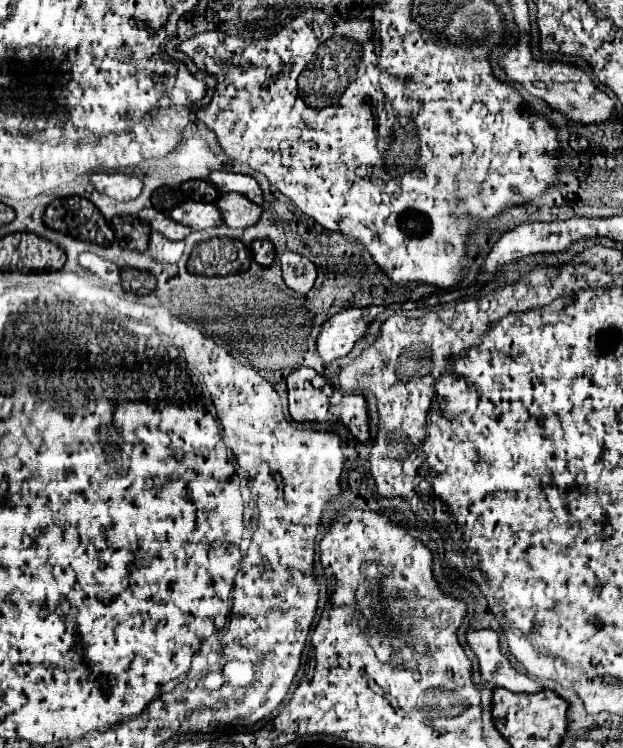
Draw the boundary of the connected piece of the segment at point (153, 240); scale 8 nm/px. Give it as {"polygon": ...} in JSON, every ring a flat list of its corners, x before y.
{"polygon":[[160,232,150,234,150,256,160,264,176,264,182,258,184,242,172,242]]}

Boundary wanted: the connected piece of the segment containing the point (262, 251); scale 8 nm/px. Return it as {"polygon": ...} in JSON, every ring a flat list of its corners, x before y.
{"polygon":[[254,240,250,244,250,254,260,266,270,266,274,262,274,246,268,240]]}

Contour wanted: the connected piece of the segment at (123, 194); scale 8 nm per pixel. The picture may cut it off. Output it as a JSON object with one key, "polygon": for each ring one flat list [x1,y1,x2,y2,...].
{"polygon":[[94,174,90,184,100,192,118,202,134,200,142,192,142,182,126,174]]}

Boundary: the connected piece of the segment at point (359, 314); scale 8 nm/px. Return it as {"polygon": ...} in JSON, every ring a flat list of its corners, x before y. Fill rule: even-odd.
{"polygon":[[350,308,334,314,320,328,316,346,324,364,346,356,352,346,362,338,368,324,372,322,372,314,366,308]]}

